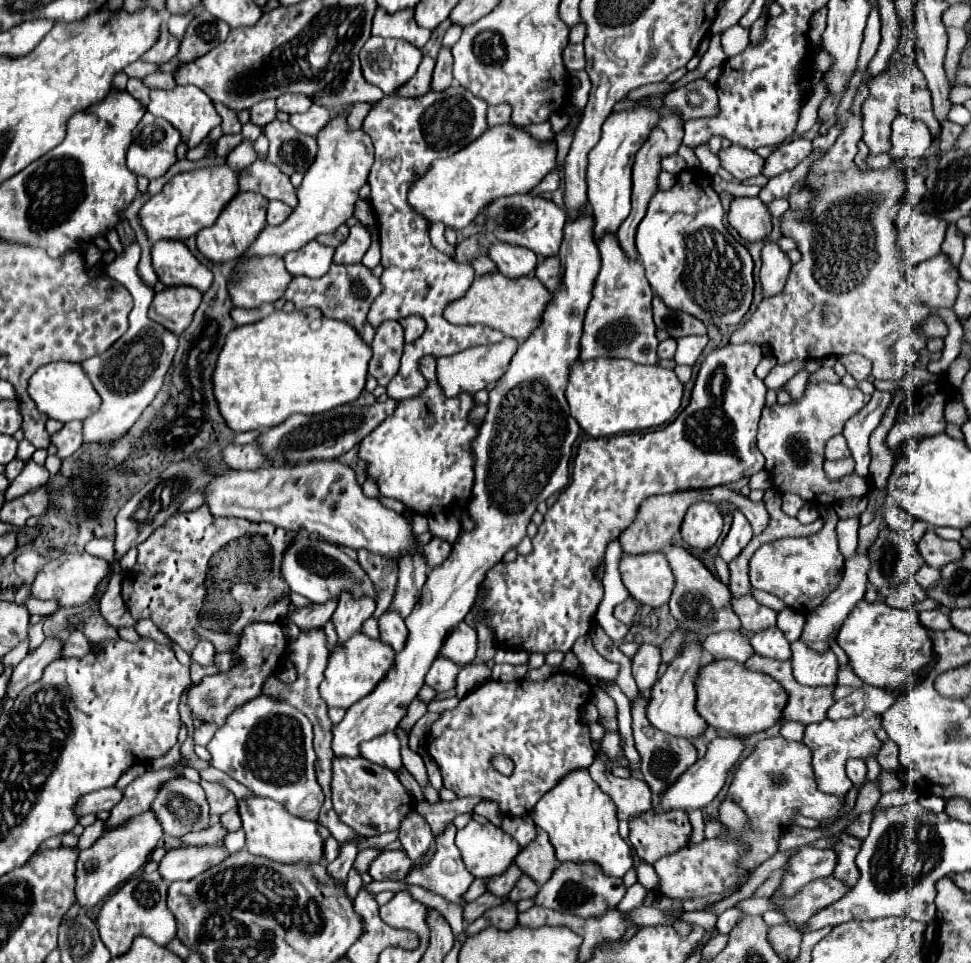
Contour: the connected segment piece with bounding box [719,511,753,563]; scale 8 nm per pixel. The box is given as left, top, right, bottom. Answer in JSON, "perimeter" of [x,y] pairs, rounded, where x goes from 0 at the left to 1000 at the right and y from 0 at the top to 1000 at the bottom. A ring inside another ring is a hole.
{"perimeter":[[[757,531],[755,545],[740,568],[740,578],[747,585],[753,585],[767,570],[767,566],[773,562],[773,558],[775,558],[775,553],[773,553],[771,541],[767,539],[767,535],[763,531]]]}

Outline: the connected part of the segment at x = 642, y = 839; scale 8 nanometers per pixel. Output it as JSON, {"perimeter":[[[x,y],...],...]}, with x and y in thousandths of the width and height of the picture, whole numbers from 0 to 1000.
{"perimeter":[[[699,840],[685,844],[664,842],[652,848],[648,857],[648,871],[652,875],[654,886],[670,898],[677,892],[705,880],[712,867],[712,855],[708,850],[708,844]]]}

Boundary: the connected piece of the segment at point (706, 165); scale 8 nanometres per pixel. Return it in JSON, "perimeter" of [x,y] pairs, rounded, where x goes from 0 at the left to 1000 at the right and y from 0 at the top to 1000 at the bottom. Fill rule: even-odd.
{"perimeter":[[[724,151],[722,155],[718,155],[716,161],[720,163],[722,175],[724,175],[726,180],[730,180],[730,182],[736,182],[736,180],[738,180],[738,175],[740,175],[740,163],[736,163],[736,161],[730,157],[728,151]]]}

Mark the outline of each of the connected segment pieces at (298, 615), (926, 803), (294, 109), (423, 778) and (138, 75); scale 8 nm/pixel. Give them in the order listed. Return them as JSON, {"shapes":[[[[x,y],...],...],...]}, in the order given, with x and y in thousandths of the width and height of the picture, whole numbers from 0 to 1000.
{"shapes":[[[[339,624],[339,628],[320,628],[320,630],[310,630],[298,637],[298,643],[308,649],[312,657],[318,657],[320,653],[333,653],[333,649],[341,643],[343,634],[347,630],[347,624]]],[[[962,825],[950,826],[946,828],[945,833],[950,838],[953,838],[953,840],[957,840],[957,842],[963,844],[970,843],[973,838],[972,830]]],[[[294,97],[289,101],[285,101],[285,113],[291,117],[314,117],[320,111],[318,101],[314,99],[306,99],[306,97]]],[[[409,757],[409,763],[413,763],[413,772],[415,772],[413,782],[415,782],[415,794],[417,794],[417,799],[419,799],[419,801],[427,807],[427,811],[429,811],[434,817],[442,815],[442,809],[440,809],[440,799],[438,799],[438,794],[436,794],[436,788],[434,788],[429,782],[425,782],[425,780],[421,778],[417,759]]],[[[145,61],[129,70],[129,76],[133,82],[147,82],[149,78],[153,78],[158,74],[162,74],[162,67],[149,67],[149,63],[145,63]]]]}

